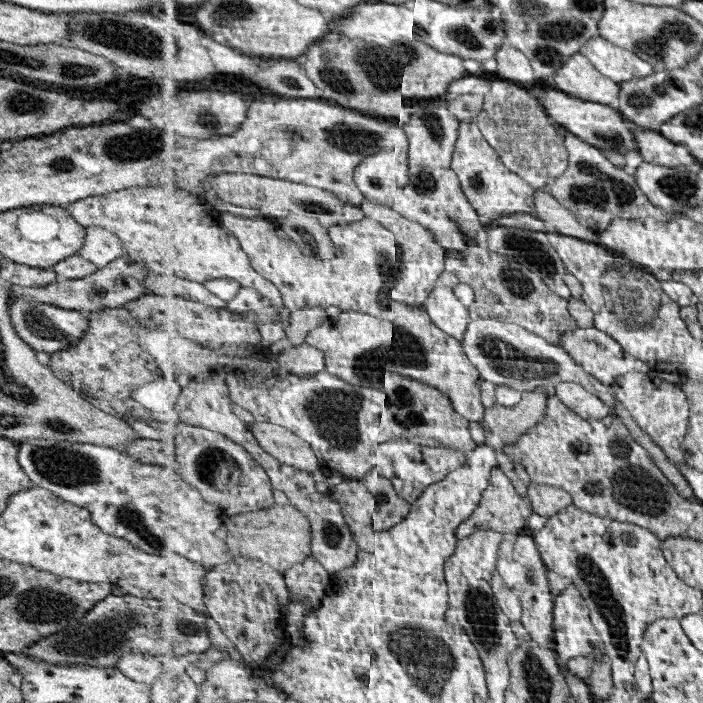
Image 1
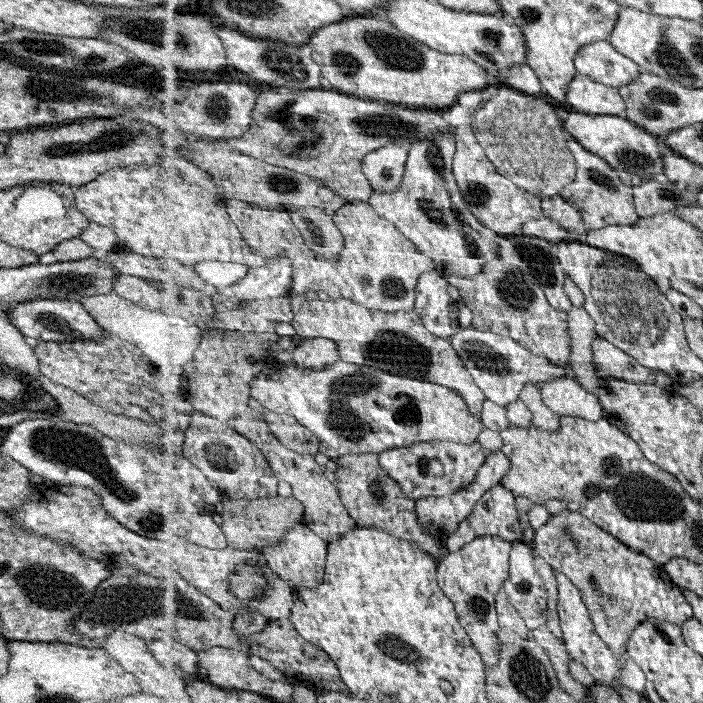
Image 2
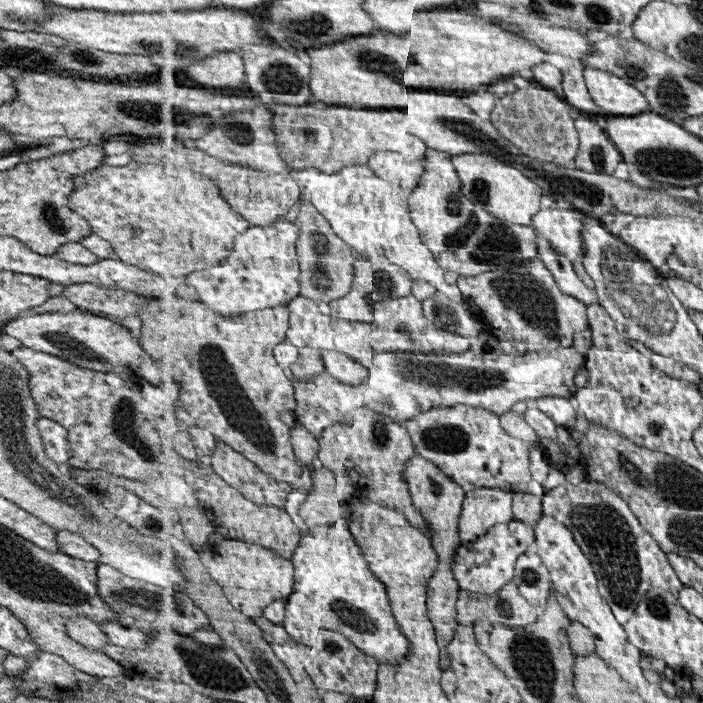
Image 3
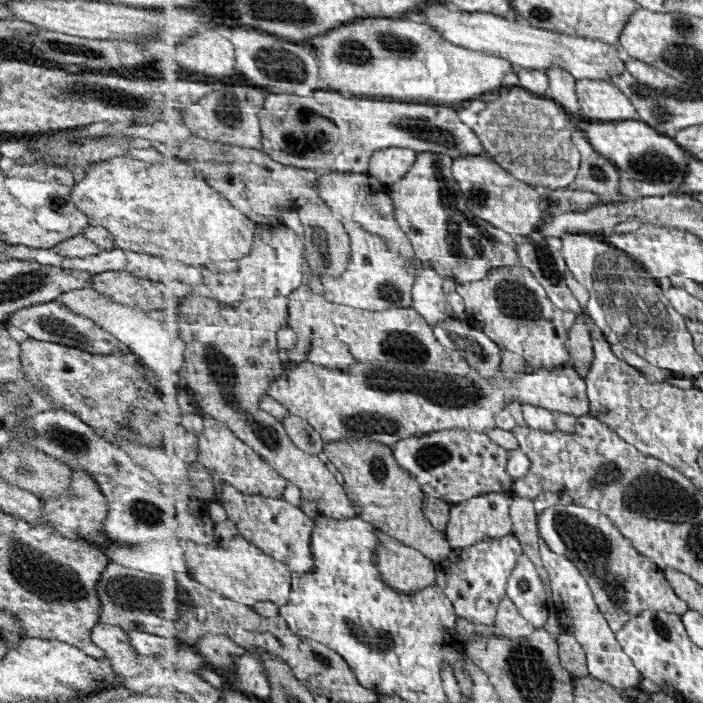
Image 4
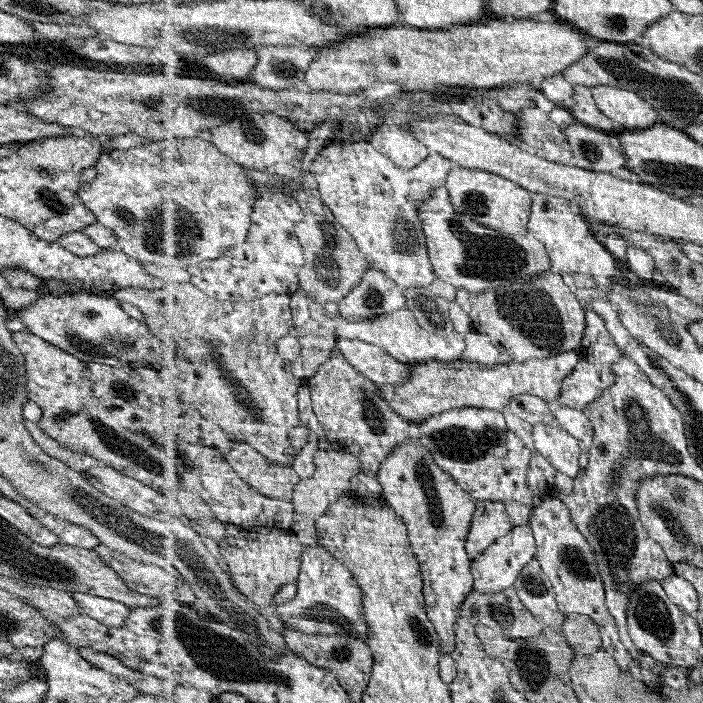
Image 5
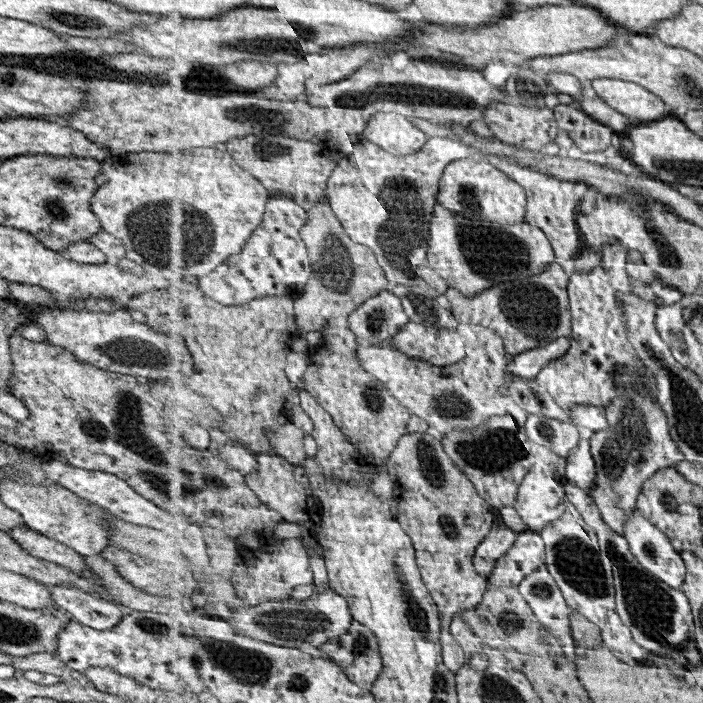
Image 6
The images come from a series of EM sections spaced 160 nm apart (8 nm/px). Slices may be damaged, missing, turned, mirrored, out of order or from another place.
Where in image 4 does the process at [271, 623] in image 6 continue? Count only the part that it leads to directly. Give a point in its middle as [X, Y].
[397, 643]

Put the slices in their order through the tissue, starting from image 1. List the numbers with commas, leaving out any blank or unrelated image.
1, 2, 4, 3, 5, 6

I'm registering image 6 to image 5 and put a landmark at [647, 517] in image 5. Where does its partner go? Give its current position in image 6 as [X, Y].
[641, 507]

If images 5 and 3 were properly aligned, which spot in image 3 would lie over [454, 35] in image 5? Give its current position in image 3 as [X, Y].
[456, 25]

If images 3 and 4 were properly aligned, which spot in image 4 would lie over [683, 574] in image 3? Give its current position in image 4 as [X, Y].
[681, 584]

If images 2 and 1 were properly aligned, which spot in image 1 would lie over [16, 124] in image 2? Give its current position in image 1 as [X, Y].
[15, 135]

